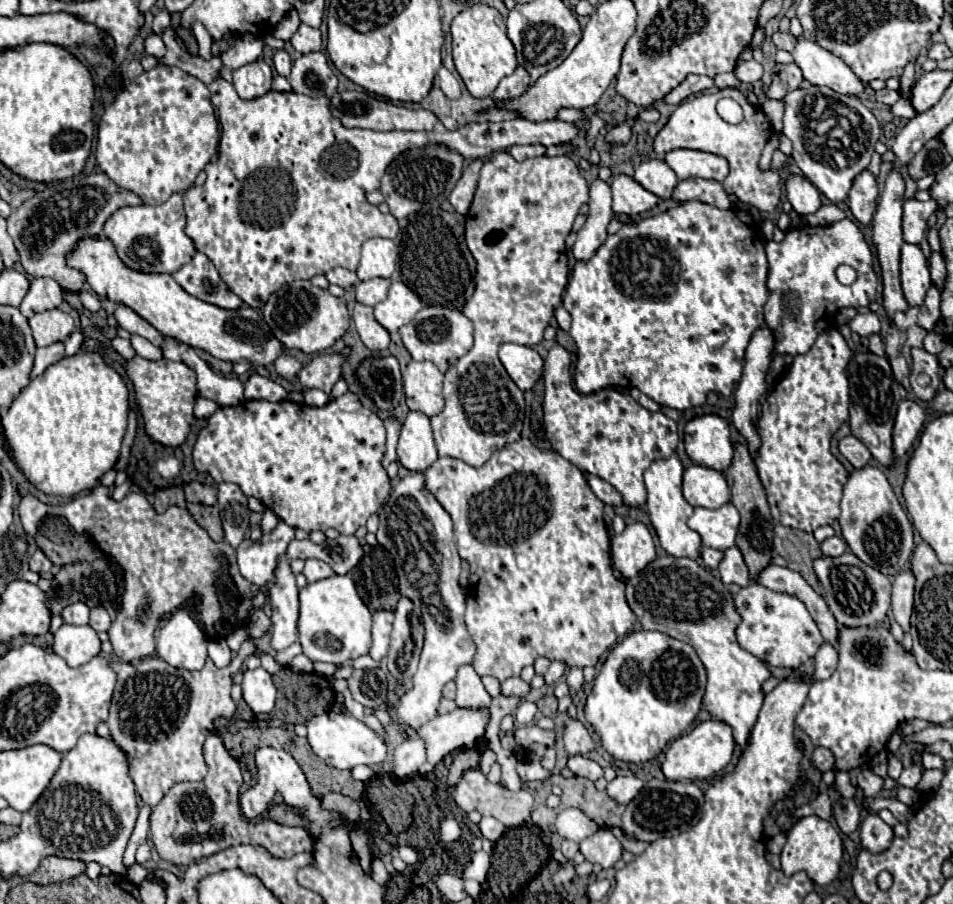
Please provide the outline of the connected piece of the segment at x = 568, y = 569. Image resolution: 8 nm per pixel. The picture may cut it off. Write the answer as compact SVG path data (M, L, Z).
M520 438L518 442L506 444L502 450L496 450L490 460L474 468L462 460L456 458L438 458L426 472L426 488L434 492L438 502L444 506L444 510L450 514L454 528L456 528L456 546L460 556L470 564L470 588L466 596L466 626L468 632L476 644L476 656L472 662L472 668L480 676L494 676L500 682L504 682L510 676L518 676L524 666L534 664L538 656L546 656L548 660L562 660L568 666L594 666L600 656L614 644L618 644L636 624L636 614L630 610L624 594L624 582L620 582L612 572L610 556L610 535L604 522L604 502L588 488L588 480L582 470L572 466L566 458L562 458L558 452L538 448L528 438Z

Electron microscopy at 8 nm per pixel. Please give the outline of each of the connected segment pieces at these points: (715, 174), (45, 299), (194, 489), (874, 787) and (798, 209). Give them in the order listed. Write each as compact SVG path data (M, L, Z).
M686 148L670 150L666 154L666 164L676 172L678 180L700 176L722 182L728 176L728 162L724 158L700 150L686 150Z
M36 278L30 284L28 294L20 304L20 312L24 316L32 316L36 312L54 310L64 302L64 290L52 278Z
M188 482L184 484L186 498L192 502L202 502L202 504L216 504L216 488L210 484L200 484L200 482Z
M860 768L858 772L858 788L864 792L864 796L878 796L882 792L882 778L876 776L872 770Z
M788 176L786 180L786 198L792 204L794 212L800 216L816 214L822 206L820 192L804 176Z

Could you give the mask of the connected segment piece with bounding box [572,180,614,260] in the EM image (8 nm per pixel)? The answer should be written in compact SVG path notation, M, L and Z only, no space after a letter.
M594 180L590 184L588 206L590 210L586 214L586 222L578 230L578 238L572 248L576 260L590 258L598 250L598 246L606 240L606 226L614 216L614 212L612 212L612 192L604 180Z

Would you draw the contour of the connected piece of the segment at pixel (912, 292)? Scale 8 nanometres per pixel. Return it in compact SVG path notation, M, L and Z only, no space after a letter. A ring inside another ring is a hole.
M908 242L902 246L900 274L902 274L904 298L908 300L910 306L920 306L924 302L924 296L926 296L928 288L932 286L928 260L922 254L920 246L908 244Z

